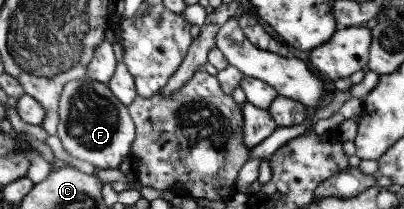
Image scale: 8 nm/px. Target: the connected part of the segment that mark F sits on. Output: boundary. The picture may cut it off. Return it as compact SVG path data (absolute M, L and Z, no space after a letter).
M86 75L69 80L62 87L57 103L58 124L55 136L68 155L104 169L117 168L129 159L135 128L127 107L110 92L107 85Z

